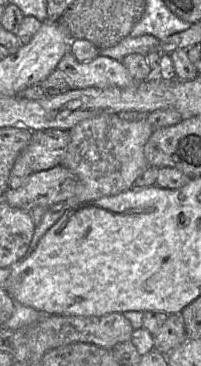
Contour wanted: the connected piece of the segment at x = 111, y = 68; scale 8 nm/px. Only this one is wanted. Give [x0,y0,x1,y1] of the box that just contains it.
[56,51,138,89]

